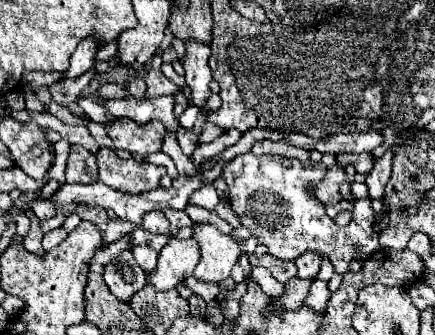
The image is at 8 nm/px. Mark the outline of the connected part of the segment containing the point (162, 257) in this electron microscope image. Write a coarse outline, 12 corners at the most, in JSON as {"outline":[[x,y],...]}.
{"outline":[[170,239],[146,283],[176,289],[194,273],[200,253],[192,239]]}

